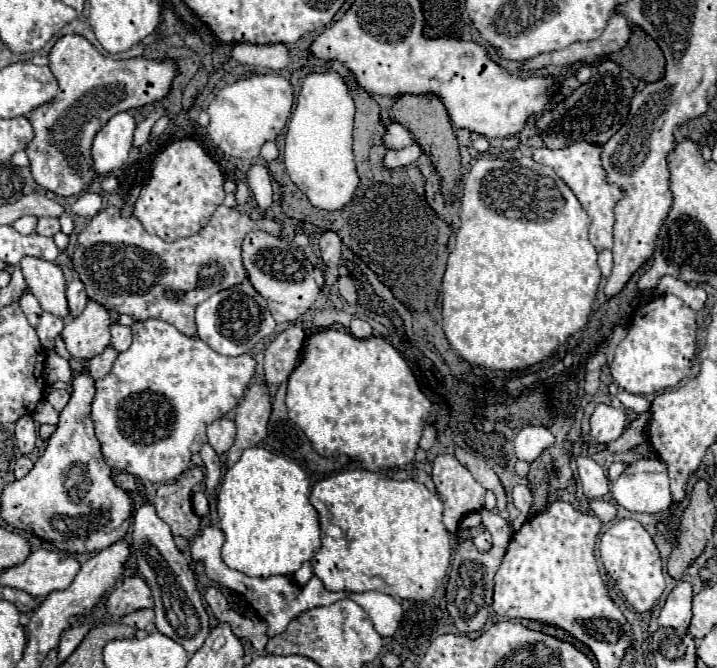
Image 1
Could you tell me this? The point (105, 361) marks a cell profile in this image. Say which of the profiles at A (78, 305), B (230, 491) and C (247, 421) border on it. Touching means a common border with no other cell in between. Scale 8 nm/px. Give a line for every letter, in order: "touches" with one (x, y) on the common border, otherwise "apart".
A: apart
B: apart
C: apart

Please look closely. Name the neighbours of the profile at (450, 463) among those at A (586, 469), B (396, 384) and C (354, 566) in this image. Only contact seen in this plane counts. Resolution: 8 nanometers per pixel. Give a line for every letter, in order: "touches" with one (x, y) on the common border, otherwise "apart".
A: apart
B: apart
C: touches (442, 514)

